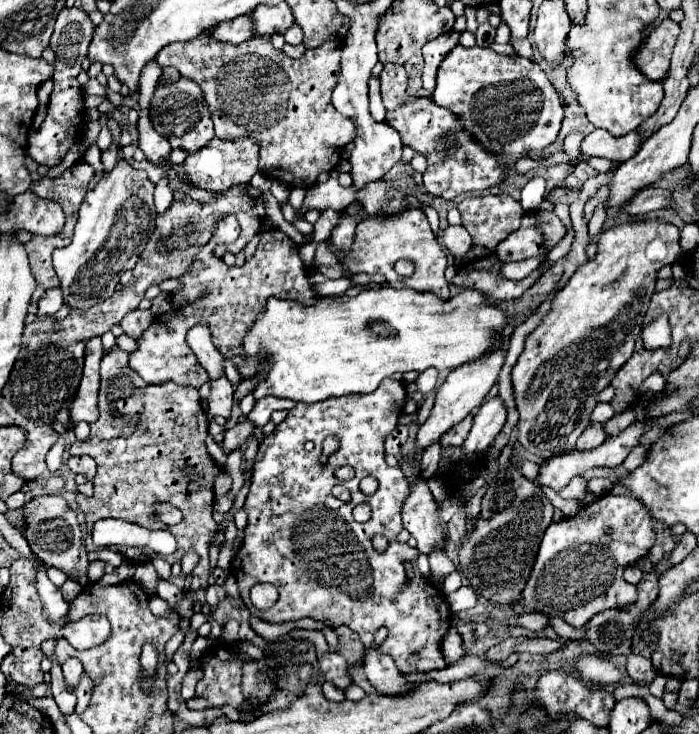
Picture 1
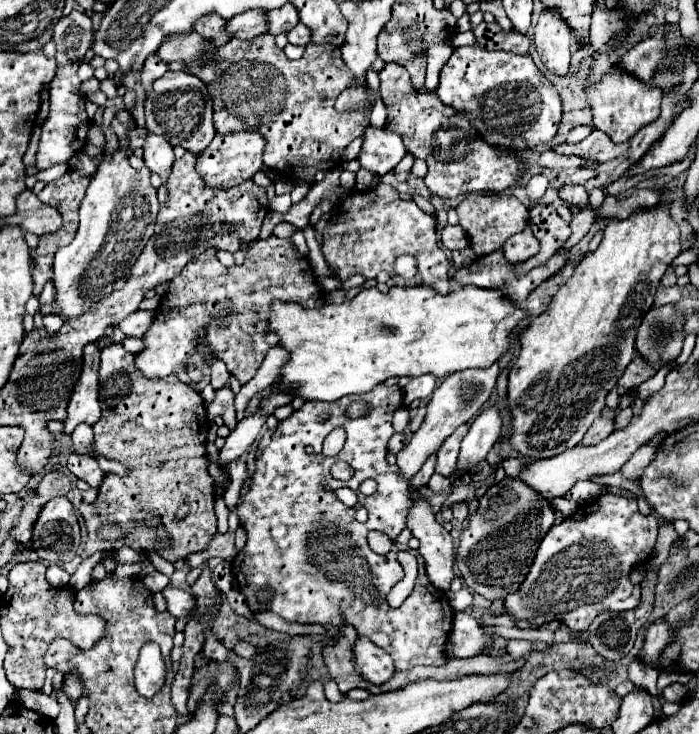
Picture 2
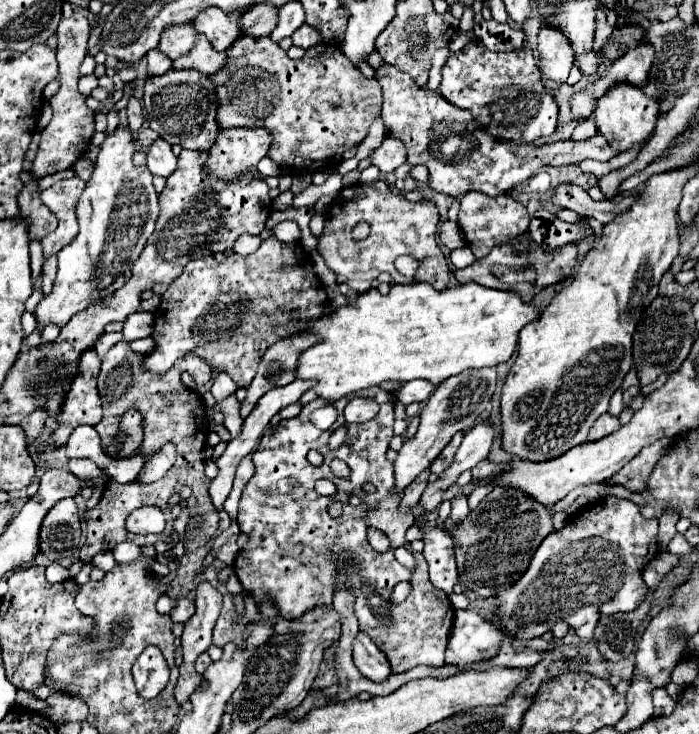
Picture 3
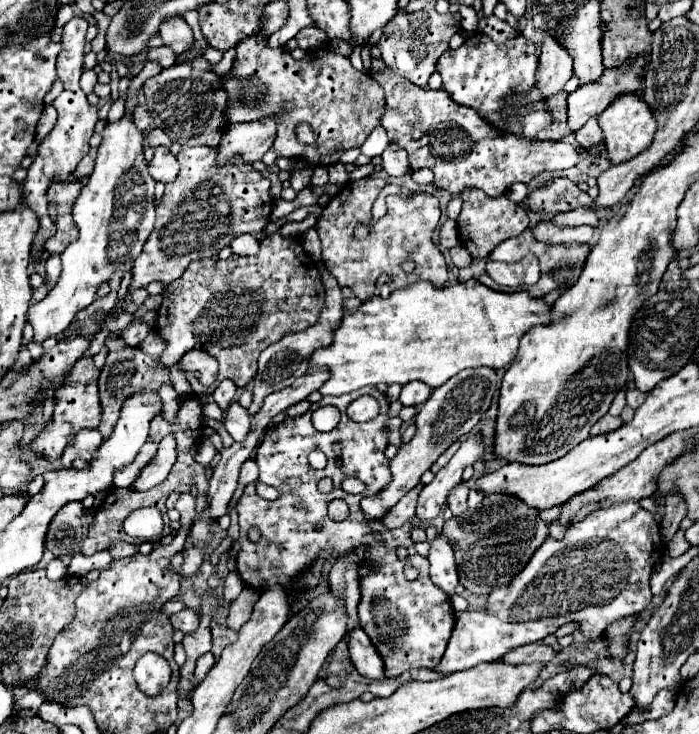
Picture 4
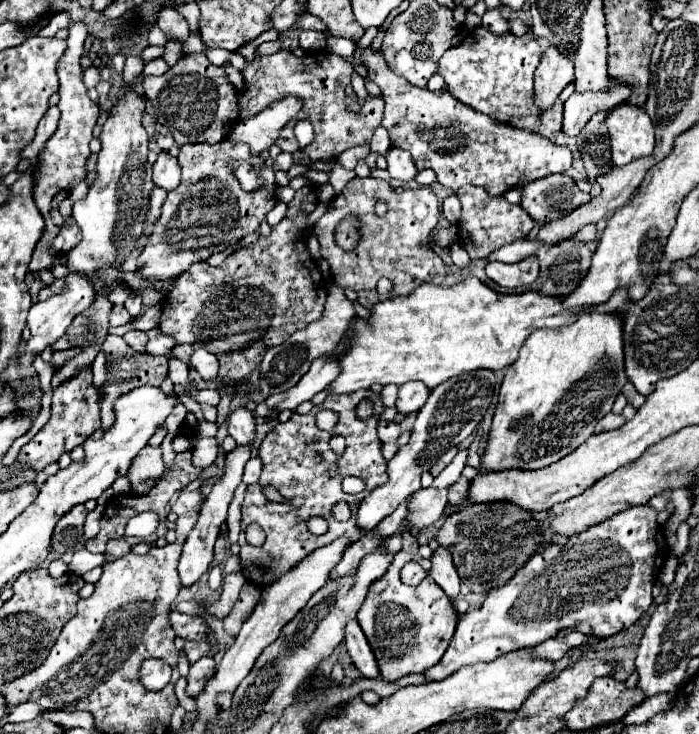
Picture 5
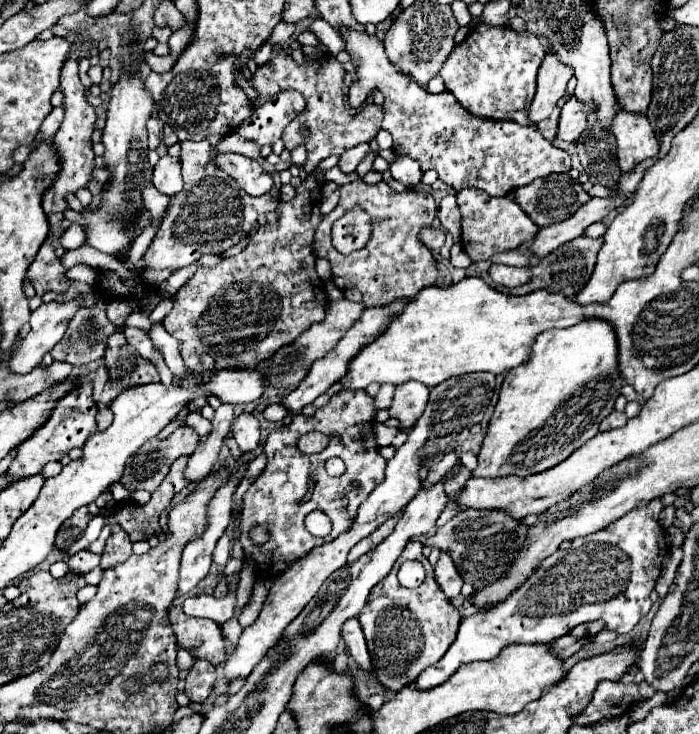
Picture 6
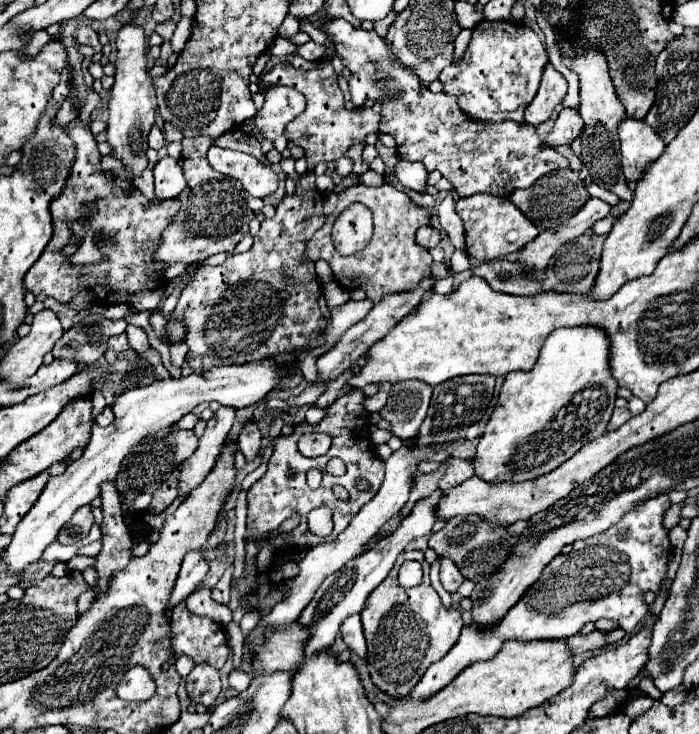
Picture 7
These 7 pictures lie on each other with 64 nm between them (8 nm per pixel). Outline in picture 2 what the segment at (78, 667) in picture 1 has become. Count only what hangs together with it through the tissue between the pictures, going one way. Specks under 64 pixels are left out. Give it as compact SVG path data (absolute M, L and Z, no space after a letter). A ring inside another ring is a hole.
M74 674L66 676L62 690L64 690L64 694L72 700L74 708L76 708L76 702L78 702L78 700L80 700L80 696L82 696L82 684L78 682L78 678L74 678Z

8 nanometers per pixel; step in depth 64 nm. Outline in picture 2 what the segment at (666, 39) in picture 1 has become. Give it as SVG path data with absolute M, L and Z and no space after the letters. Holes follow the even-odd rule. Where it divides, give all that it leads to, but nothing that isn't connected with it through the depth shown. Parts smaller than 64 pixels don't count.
M662 34L646 38L646 40L638 42L634 48L630 48L622 58L618 58L618 66L624 72L628 72L634 78L648 84L656 72L656 66L664 58L662 48L664 48L664 36Z

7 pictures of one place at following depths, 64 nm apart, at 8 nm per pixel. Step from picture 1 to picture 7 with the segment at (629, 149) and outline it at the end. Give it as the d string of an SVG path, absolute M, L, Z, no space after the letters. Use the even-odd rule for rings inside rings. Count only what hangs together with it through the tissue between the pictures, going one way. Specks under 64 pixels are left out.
M342 18L324 22L322 30L326 30L326 34L334 40L336 54L340 56L342 64L350 70L348 84L350 84L352 102L354 102L354 96L368 96L372 100L380 100L382 102L382 118L380 118L378 132L394 136L396 144L398 144L396 150L398 150L400 158L418 160L426 166L428 172L438 170L446 180L452 182L452 186L456 188L460 198L466 198L466 196L472 196L478 192L486 192L486 194L494 194L494 196L508 196L510 190L528 188L540 176L544 176L552 170L568 168L568 158L558 154L554 148L540 146L536 128L530 124L516 124L510 120L502 122L502 124L484 124L484 122L480 124L474 120L466 120L464 114L460 112L454 96L448 96L444 92L432 94L412 70L404 68L396 60L390 46L374 30L354 28L350 22L344 22Z

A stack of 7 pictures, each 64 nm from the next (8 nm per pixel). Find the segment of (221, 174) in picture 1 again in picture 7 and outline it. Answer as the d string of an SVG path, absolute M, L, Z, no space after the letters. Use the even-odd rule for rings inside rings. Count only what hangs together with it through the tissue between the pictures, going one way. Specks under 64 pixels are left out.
M270 86L266 90L264 108L254 116L254 126L262 132L262 138L274 140L276 136L284 134L284 128L294 116L302 114L304 110L304 96L288 86Z

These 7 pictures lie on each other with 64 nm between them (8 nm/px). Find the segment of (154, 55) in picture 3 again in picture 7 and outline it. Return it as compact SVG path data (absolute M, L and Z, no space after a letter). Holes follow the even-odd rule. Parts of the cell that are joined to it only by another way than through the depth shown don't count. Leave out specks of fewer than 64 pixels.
M182 16L182 20L178 22L178 26L174 30L174 36L170 40L174 54L180 54L182 52L182 46L188 42L188 38L190 38L190 26L192 26L192 18Z

